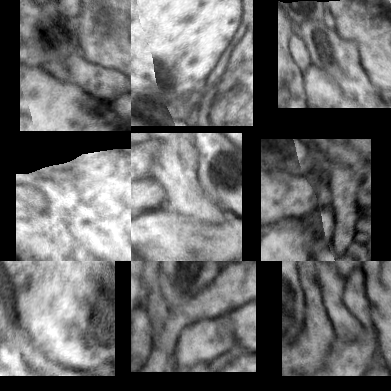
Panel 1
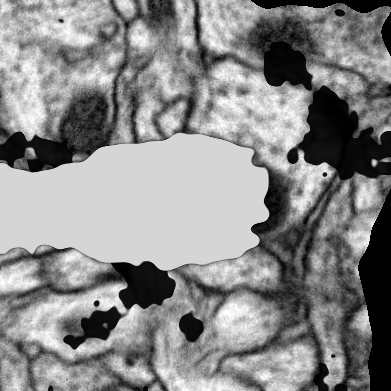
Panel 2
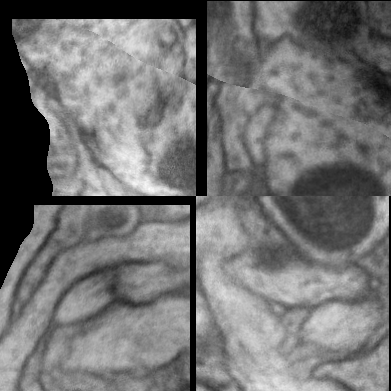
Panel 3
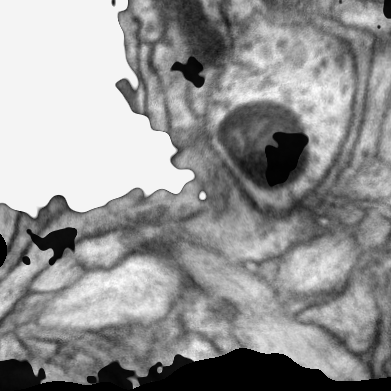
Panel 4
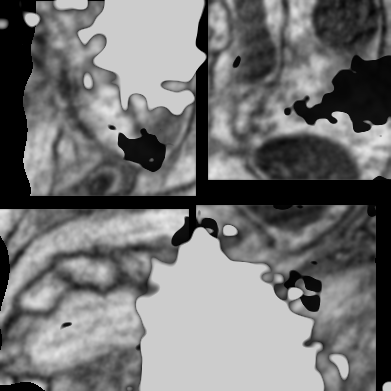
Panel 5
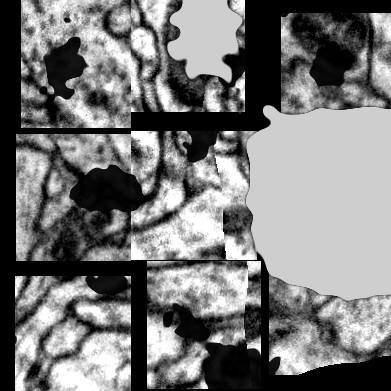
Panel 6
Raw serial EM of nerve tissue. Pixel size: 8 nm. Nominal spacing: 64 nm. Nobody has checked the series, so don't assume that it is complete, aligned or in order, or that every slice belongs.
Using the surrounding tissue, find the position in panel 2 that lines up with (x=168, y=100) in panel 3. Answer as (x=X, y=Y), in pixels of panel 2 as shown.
(x=76, y=64)

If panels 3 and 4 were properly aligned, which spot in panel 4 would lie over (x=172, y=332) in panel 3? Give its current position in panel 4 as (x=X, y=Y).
(x=156, y=287)

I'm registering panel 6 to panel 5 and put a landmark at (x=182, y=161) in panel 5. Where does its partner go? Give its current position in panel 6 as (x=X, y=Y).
(x=163, y=184)

